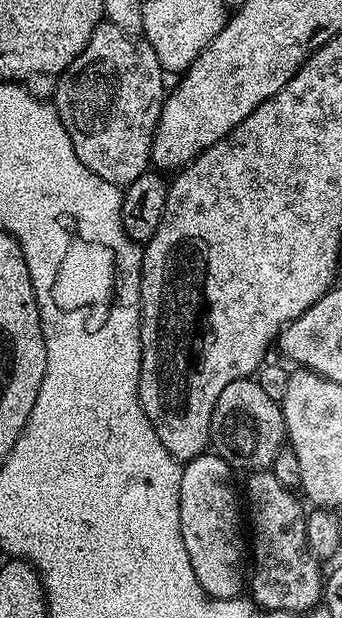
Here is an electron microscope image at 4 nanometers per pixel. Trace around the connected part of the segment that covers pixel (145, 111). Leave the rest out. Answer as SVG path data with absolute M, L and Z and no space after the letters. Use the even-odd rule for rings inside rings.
M101 23L90 35L90 43L66 67L66 71L56 80L54 104L70 139L74 143L74 151L94 175L102 175L106 183L126 187L138 179L138 175L149 172L152 159L152 136L164 106L166 74L158 63L158 55L154 55L154 47L139 36L122 31L118 27Z

